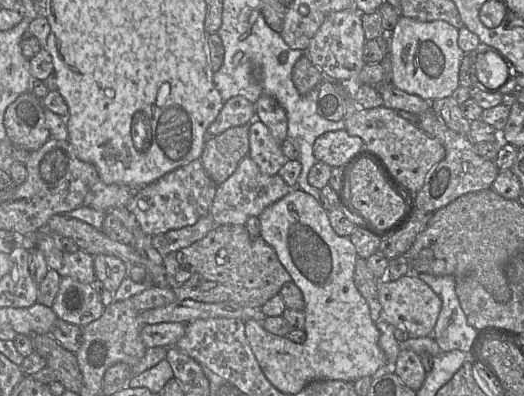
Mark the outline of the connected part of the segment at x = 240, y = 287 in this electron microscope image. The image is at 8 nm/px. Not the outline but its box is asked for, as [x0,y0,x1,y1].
[163,225,292,309]

